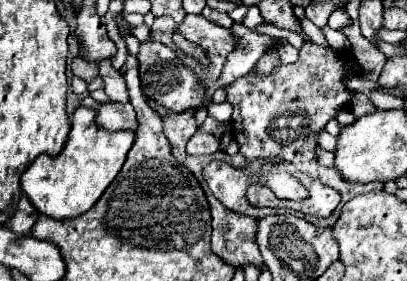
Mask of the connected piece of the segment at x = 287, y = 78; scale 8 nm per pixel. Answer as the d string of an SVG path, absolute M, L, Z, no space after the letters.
M304 42L298 62L278 64L264 78L256 76L256 68L252 68L246 76L238 78L226 88L226 102L230 102L234 108L232 132L236 142L240 144L240 154L244 154L248 160L278 158L290 162L304 174L320 178L322 184L338 190L342 194L340 204L360 194L382 192L382 184L348 182L338 174L334 166L324 168L316 160L318 134L330 120L338 116L338 112L350 110L352 102L346 82L358 72L360 68L356 66L352 48L338 52L330 46L318 46L312 42Z

